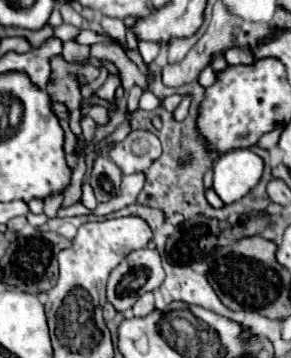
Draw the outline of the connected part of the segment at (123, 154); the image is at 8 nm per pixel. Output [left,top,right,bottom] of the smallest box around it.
[110,130,160,174]

